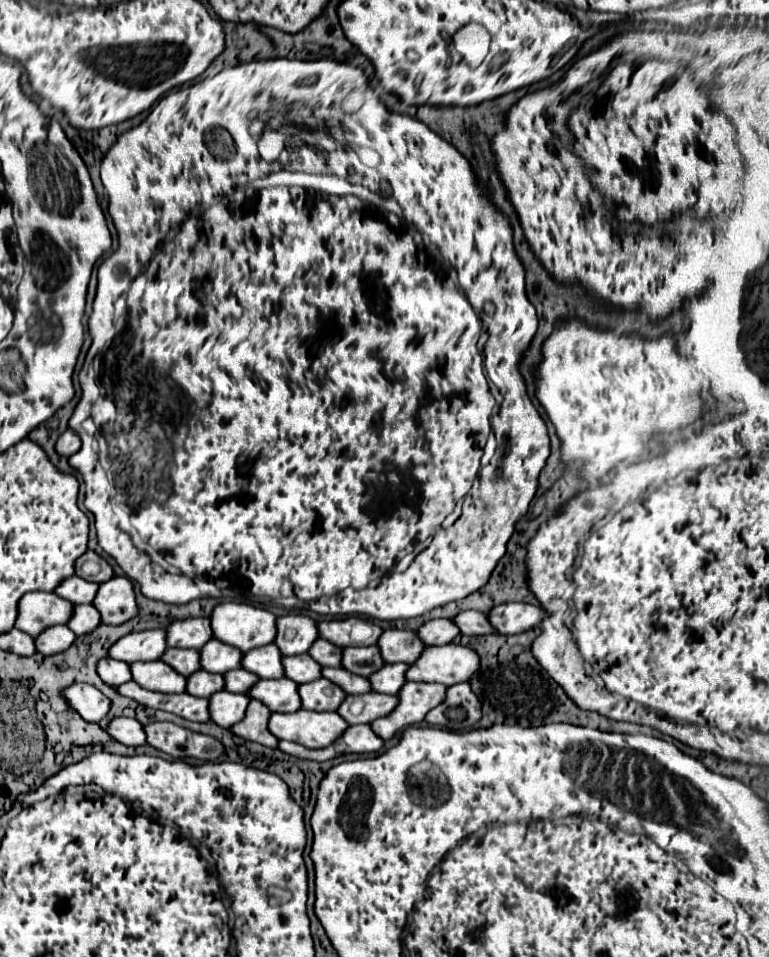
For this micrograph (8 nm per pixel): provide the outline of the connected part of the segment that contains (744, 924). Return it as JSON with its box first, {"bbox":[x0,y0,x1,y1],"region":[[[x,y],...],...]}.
{"bbox":[732,903,752,935],"region":[[[732,903],[732,905],[736,910],[736,929],[742,935],[742,929],[752,929],[752,919],[750,919],[750,913],[746,913],[738,903]]]}

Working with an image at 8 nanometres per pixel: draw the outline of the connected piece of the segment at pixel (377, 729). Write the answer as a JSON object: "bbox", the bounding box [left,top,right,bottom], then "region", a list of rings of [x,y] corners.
{"bbox":[372,683,446,739],"region":[[[406,683],[402,691],[398,693],[400,703],[398,707],[378,721],[372,721],[374,733],[378,733],[382,739],[392,739],[400,729],[410,727],[414,723],[424,721],[426,713],[442,703],[442,697],[446,697],[446,685],[434,685],[434,683]]]}

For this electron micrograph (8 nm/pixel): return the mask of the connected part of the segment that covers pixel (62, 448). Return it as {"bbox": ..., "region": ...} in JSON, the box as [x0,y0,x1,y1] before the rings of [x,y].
{"bbox":[56,429,80,455],"region":[[[66,429],[66,433],[62,433],[62,437],[56,443],[56,451],[60,455],[72,455],[80,449],[80,437],[78,433],[74,433],[74,429]]]}

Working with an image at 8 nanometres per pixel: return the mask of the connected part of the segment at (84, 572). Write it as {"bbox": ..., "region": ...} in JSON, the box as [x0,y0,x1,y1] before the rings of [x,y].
{"bbox":[76,551,114,583],"region":[[[88,551],[84,553],[78,561],[76,561],[76,575],[86,579],[86,581],[94,581],[94,583],[104,583],[110,577],[114,577],[114,569],[112,565],[102,559],[98,553]]]}

